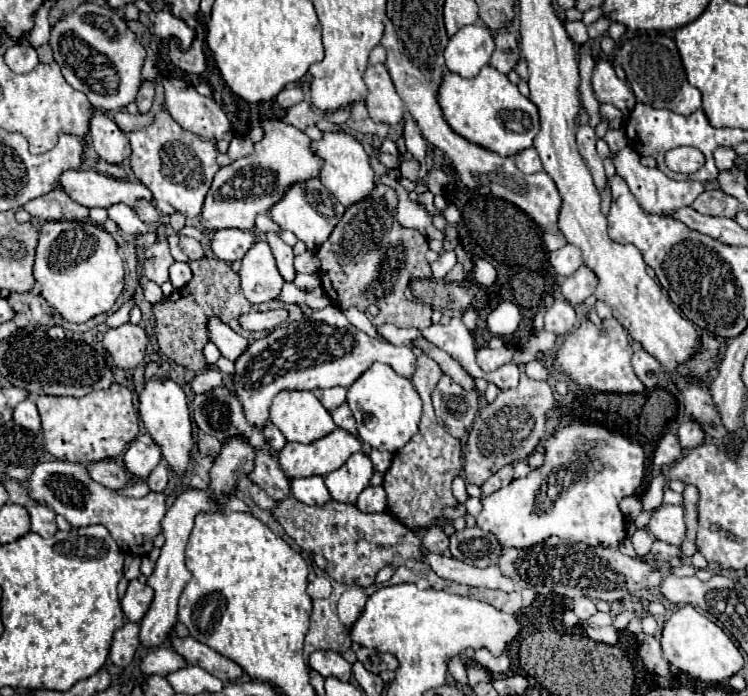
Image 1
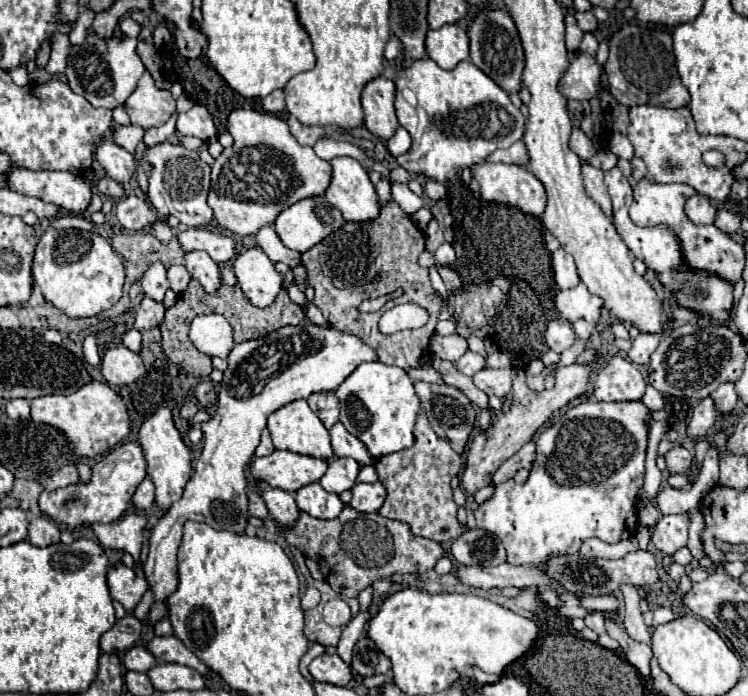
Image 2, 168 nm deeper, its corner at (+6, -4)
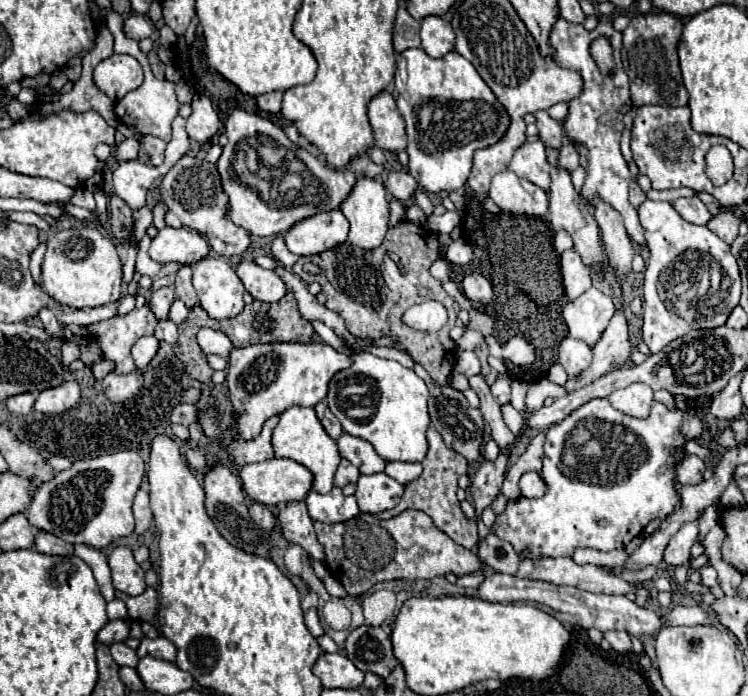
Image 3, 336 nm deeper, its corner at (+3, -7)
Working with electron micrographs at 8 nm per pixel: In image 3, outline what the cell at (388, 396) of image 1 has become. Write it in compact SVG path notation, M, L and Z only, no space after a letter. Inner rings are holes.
M312 320L310 324L326 344L354 356L354 364L348 370L338 372L328 390L328 406L340 420L342 428L352 436L368 440L374 446L376 454L386 462L422 462L428 448L426 428L430 424L426 408L428 388L424 380L418 378L414 370L404 368L394 360L384 360L368 352L352 352L342 344L334 330L318 320Z

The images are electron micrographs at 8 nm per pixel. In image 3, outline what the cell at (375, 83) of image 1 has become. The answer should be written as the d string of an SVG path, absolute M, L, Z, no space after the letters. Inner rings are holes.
M388 90L376 94L368 104L368 118L374 130L374 144L382 150L400 152L406 148L404 120L396 108L396 100Z

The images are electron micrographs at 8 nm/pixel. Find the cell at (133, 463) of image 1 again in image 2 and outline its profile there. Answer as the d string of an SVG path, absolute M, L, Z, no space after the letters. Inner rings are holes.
M123 443L91 467L91 479L87 483L79 481L63 489L43 491L39 495L39 509L55 523L67 525L69 529L81 529L81 525L91 527L93 523L113 523L127 513L137 485L147 475L145 469L147 461L141 447L137 443Z

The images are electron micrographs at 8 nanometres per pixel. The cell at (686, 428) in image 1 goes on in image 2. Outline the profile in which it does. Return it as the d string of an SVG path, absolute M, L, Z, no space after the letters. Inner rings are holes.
M705 397L699 401L699 405L695 407L691 419L689 419L689 427L687 427L687 435L691 439L701 439L705 437L711 427L715 425L715 421L719 419L719 409L715 409L715 401L713 397Z

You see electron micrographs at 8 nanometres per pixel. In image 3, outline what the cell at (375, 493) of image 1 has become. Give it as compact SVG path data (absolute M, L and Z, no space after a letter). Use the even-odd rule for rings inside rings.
M384 472L372 476L360 476L356 490L358 508L368 514L380 514L384 510L390 510L398 504L402 488L404 486L400 482L386 476Z

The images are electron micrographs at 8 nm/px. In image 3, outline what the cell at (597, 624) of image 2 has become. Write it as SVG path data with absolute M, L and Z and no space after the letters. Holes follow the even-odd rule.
M604 632L604 638L616 652L626 654L630 650L630 634L628 632Z

